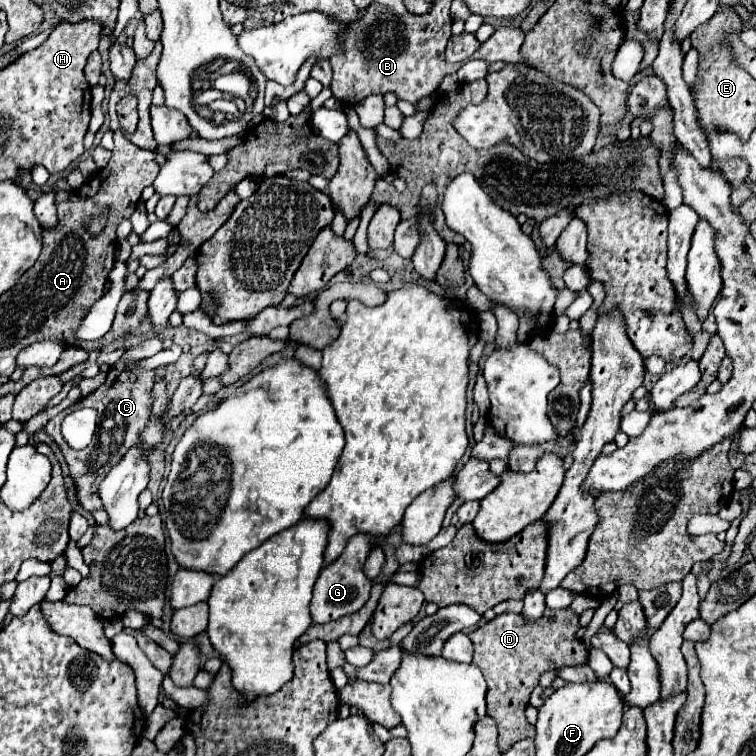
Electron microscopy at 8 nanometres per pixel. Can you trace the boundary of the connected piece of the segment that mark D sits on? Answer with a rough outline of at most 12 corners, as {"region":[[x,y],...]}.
{"region":[[500,614],[472,630],[498,746],[534,736],[524,718],[546,670],[586,662],[578,616]]}

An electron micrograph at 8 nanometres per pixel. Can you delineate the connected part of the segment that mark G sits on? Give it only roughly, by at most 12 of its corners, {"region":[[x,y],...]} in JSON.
{"region":[[356,534],[320,572],[314,624],[354,614],[368,602],[372,580],[362,566],[372,538]]}

